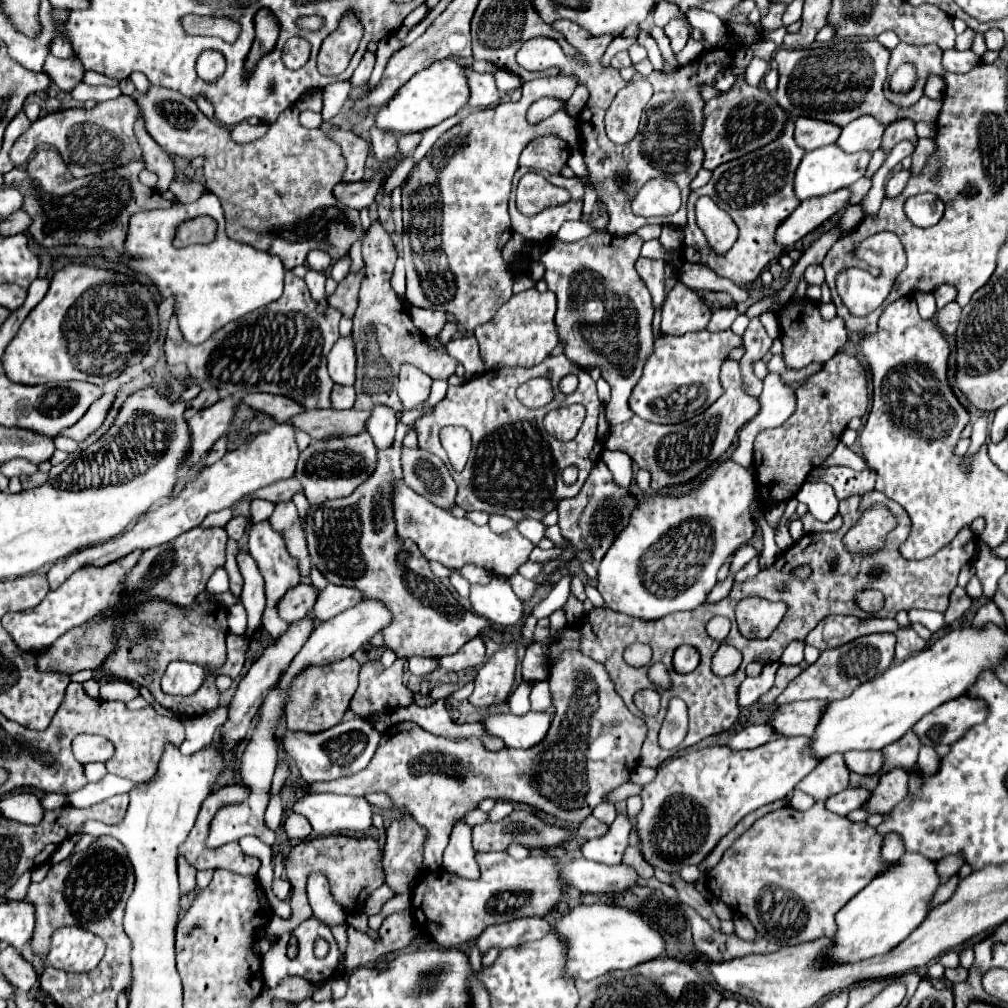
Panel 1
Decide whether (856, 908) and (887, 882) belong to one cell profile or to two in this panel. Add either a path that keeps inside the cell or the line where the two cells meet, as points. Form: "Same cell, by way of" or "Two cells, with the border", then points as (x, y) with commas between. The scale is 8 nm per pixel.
Same cell, by way of (874, 897)

